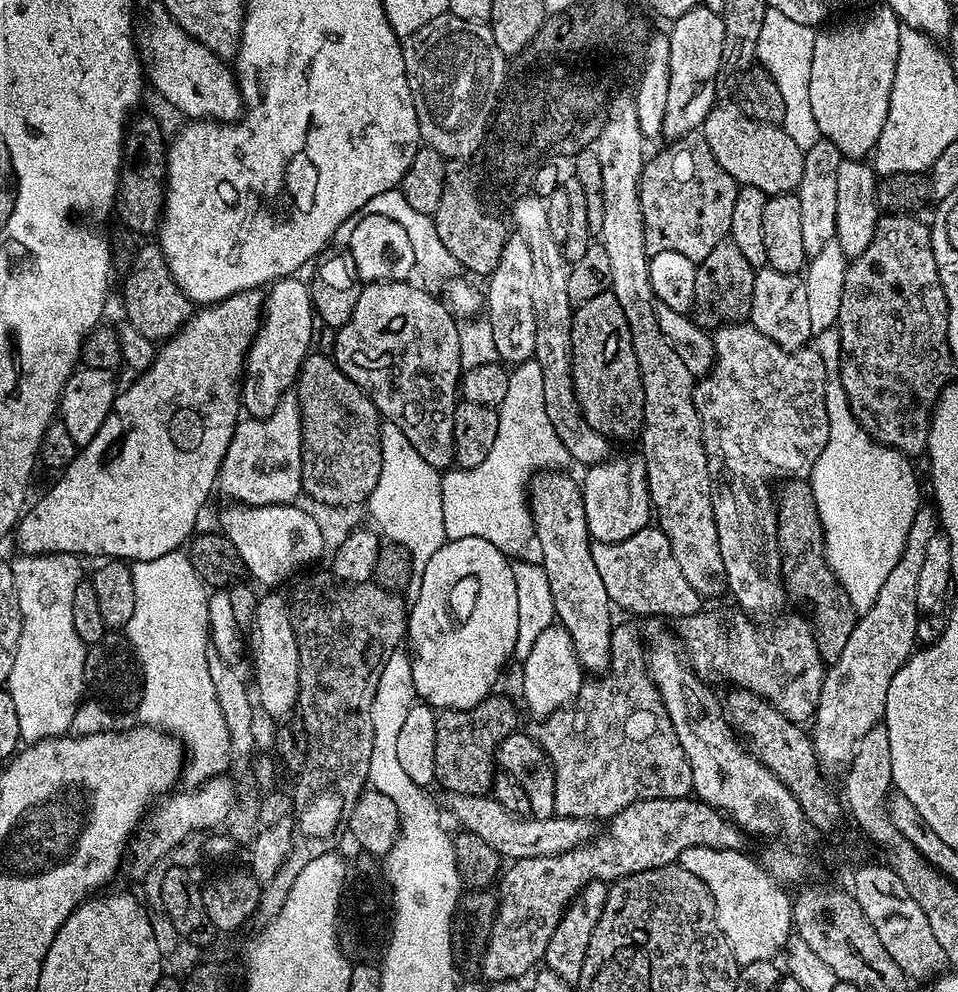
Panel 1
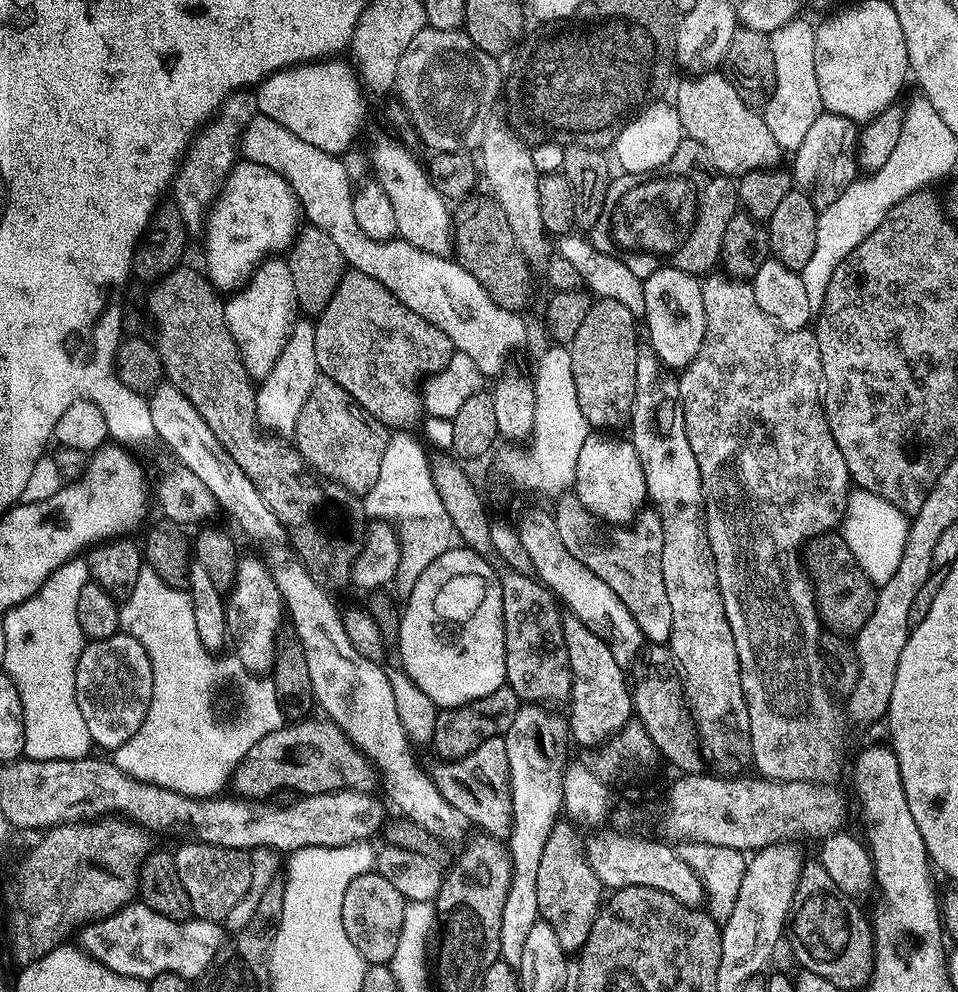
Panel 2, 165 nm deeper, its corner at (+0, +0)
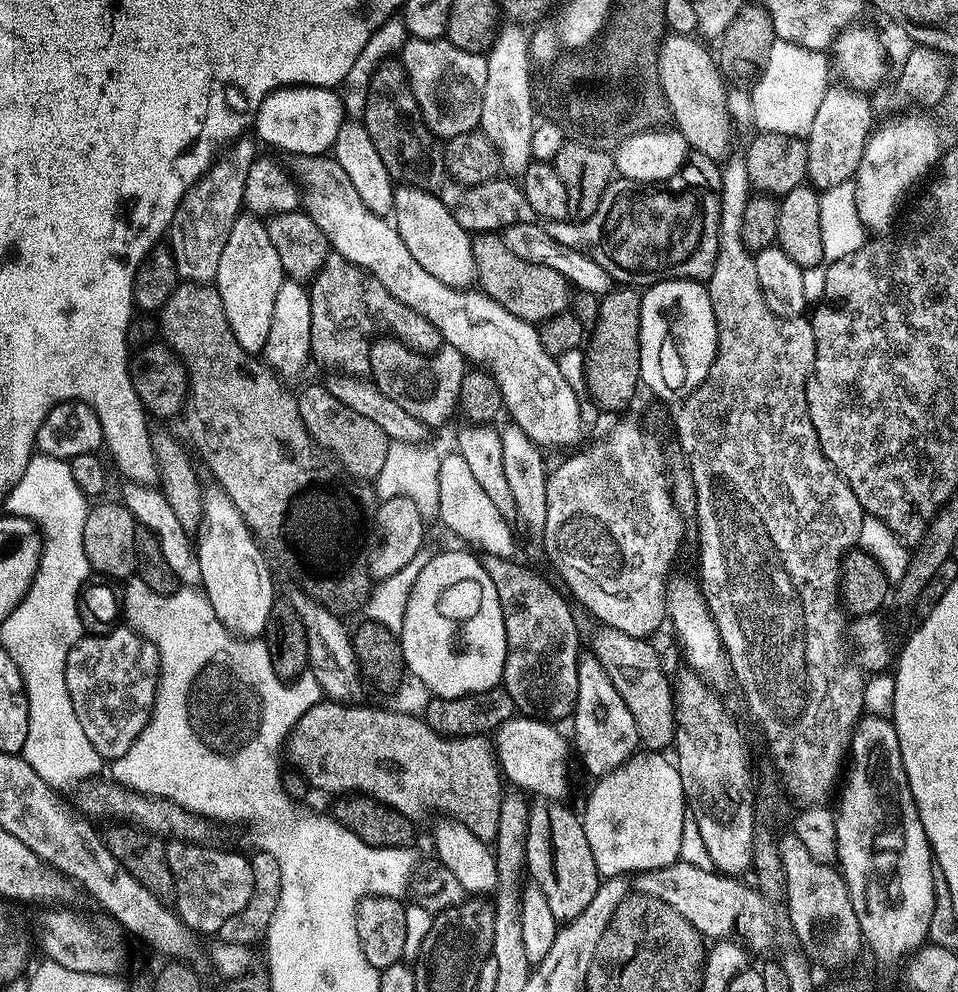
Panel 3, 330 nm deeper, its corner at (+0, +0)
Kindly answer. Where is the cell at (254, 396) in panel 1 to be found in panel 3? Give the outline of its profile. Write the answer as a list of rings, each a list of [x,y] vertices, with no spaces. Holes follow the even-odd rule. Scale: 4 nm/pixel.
[[[241,211],[230,226],[230,238],[222,249],[222,258],[218,261],[218,274],[214,286],[222,298],[222,310],[226,310],[226,322],[238,338],[238,346],[250,354],[263,353],[266,338],[270,338],[270,322],[274,318],[274,297],[278,286],[286,279],[278,250],[268,237],[268,225],[257,213]]]

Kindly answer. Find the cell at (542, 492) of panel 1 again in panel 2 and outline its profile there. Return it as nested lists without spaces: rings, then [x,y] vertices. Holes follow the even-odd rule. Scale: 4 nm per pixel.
[[[565,615],[563,623],[569,670],[572,671],[572,713],[566,716],[570,736],[575,743],[577,740],[580,744],[599,746],[631,719],[634,705],[630,684],[624,681],[625,669],[614,662],[614,654],[605,640],[598,638],[598,634],[587,628],[576,615]]]

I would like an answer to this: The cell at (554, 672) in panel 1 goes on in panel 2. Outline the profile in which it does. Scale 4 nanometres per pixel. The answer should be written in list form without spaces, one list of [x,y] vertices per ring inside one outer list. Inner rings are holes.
[[[540,702],[521,703],[510,730],[504,733],[508,779],[512,785],[512,823],[507,833],[508,852],[512,855],[510,894],[502,910],[500,955],[509,962],[522,958],[522,946],[530,935],[530,926],[540,920],[538,910],[538,861],[546,847],[550,830],[561,819],[564,807],[562,782],[570,745],[570,725],[563,715],[547,712]]]

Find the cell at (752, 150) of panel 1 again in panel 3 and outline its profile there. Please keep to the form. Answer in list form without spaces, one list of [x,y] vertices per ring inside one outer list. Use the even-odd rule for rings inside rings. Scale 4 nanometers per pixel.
[[[668,34],[661,39],[656,53],[658,78],[668,103],[670,120],[675,131],[682,134],[692,152],[701,152],[719,161],[720,151],[728,144],[720,111],[726,108],[726,88],[720,85],[722,74],[717,63],[692,36]]]

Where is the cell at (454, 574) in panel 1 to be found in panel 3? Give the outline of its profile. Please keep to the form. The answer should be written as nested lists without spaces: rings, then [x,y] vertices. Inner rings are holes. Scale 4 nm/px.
[[[437,551],[430,562],[426,562],[408,595],[405,617],[398,631],[407,671],[413,672],[429,688],[432,696],[454,698],[485,692],[497,687],[503,678],[507,638],[498,590],[494,590],[494,582],[490,582],[490,574],[486,574],[483,563],[471,551],[468,552]]]

